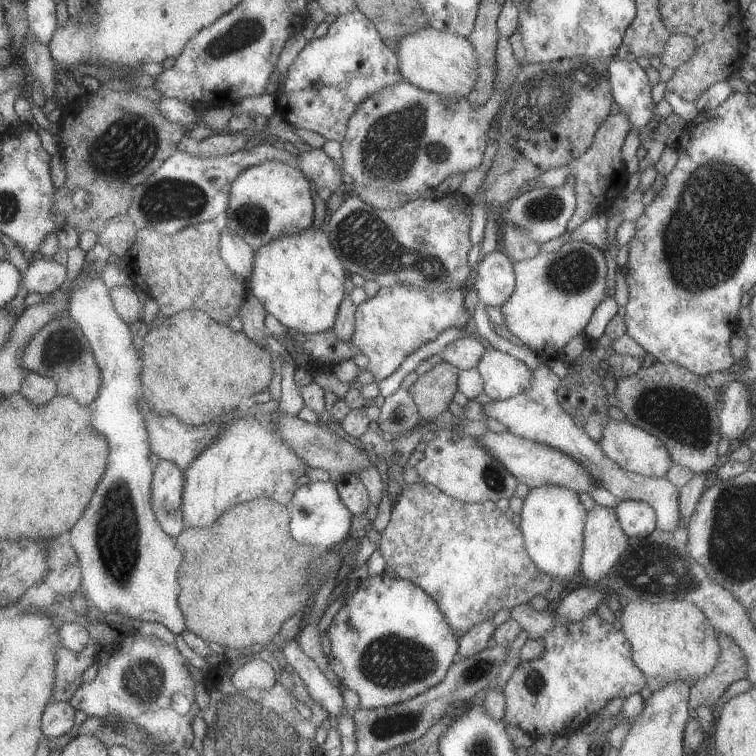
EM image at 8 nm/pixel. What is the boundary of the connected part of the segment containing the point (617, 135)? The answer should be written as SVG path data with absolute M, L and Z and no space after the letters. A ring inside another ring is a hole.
M623 111L608 114L607 118L599 125L592 143L585 152L570 160L567 165L547 169L535 179L533 184L538 186L555 188L570 184L573 188L576 202L572 217L567 222L567 231L577 228L593 214L607 213L612 206L613 199L623 192L629 174L621 159L621 145L631 128L630 120Z

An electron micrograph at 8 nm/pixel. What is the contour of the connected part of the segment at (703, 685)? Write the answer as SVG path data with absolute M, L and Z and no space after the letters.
M718 633L716 637L720 646L720 655L718 656L717 664L711 669L709 674L698 678L689 686L688 707L692 713L700 706L713 706L715 700L725 692L729 684L741 678L746 678L746 658L740 646L729 635Z

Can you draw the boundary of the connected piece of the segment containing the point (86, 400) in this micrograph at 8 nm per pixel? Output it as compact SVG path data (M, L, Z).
M59 314L44 324L22 352L22 364L28 371L55 381L59 395L72 396L80 405L88 404L97 396L100 370L79 325L67 314Z

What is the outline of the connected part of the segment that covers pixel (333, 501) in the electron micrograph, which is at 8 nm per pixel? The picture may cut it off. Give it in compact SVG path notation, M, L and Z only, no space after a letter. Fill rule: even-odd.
M332 476L325 482L309 481L297 487L286 506L290 514L288 531L297 543L312 545L316 549L331 549L332 547L337 548L352 535L351 524L349 523L352 514L341 502Z

